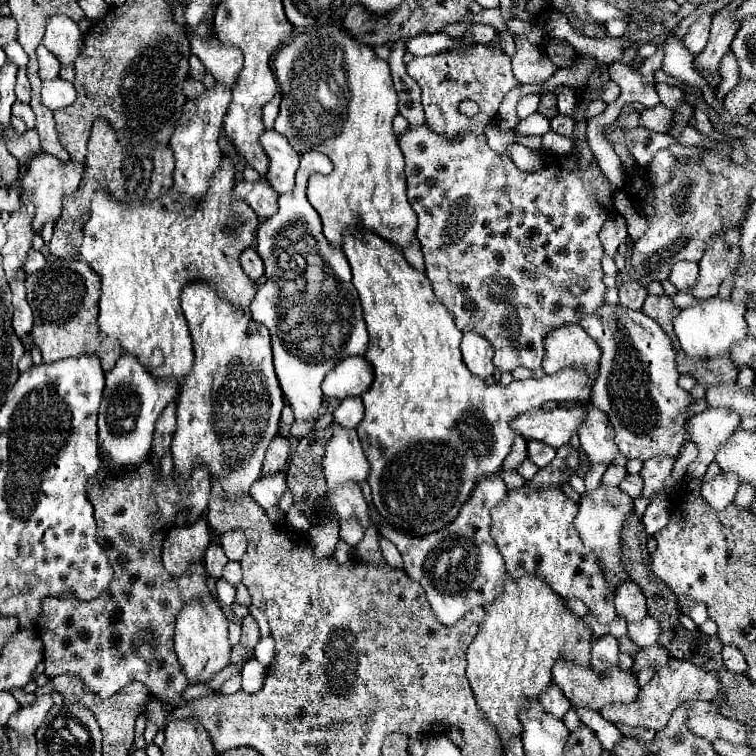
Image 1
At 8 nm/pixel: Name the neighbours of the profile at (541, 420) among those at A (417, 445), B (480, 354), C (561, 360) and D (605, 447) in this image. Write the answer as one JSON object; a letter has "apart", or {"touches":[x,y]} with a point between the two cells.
{"A":{"touches":[520,414]},"B":"apart","C":"apart","D":{"touches":[583,418]}}

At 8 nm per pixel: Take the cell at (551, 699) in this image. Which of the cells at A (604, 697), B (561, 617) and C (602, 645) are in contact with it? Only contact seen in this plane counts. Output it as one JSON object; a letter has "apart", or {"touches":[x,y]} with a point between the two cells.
{"A":{"touches":[562,693]},"B":{"touches":[544,692]},"C":"apart"}

